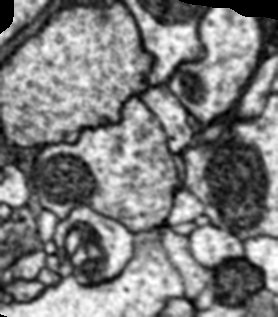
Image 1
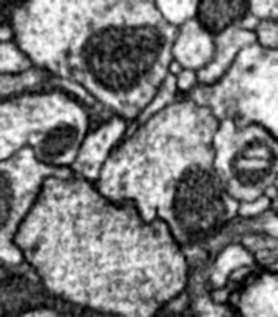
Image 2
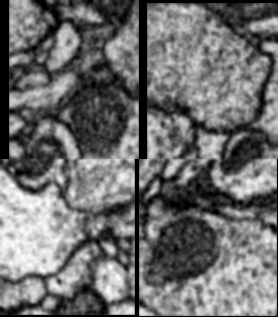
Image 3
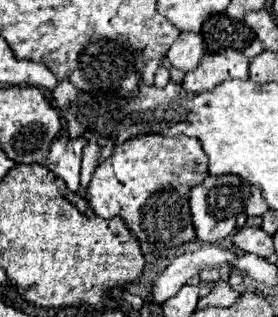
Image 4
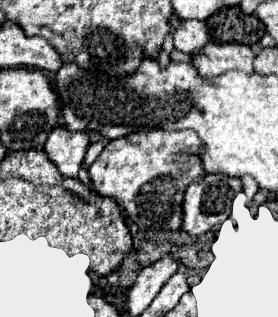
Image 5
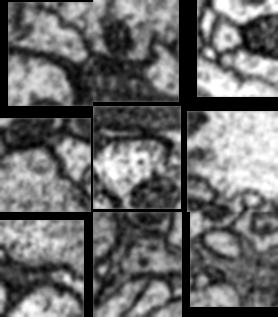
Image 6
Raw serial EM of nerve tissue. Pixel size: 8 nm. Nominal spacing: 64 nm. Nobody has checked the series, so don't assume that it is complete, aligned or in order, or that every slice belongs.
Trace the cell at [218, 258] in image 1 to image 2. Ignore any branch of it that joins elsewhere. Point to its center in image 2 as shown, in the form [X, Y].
[195, 48]

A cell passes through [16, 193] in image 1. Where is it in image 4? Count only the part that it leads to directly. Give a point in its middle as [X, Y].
[176, 312]

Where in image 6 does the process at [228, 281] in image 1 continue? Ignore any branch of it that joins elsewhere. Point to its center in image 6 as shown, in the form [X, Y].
[270, 36]

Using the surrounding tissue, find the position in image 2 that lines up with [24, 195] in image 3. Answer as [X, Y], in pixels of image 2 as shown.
[266, 130]

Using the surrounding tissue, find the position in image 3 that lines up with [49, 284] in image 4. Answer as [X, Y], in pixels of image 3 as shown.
[188, 26]

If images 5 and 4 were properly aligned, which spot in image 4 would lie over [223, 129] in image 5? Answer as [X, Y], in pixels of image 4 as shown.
[219, 135]

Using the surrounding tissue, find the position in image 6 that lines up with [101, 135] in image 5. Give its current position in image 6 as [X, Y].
[108, 131]

